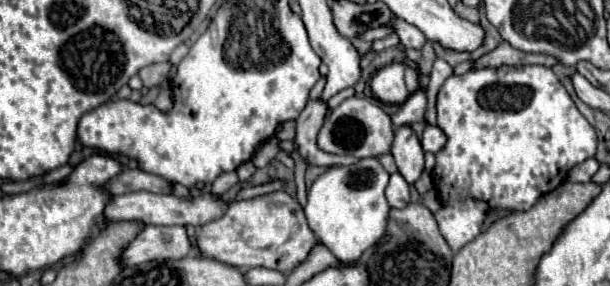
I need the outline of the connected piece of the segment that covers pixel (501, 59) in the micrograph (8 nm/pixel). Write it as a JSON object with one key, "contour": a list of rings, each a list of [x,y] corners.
{"contour":[[[501,43],[497,49],[493,49],[491,53],[485,53],[481,55],[475,63],[473,63],[473,69],[481,69],[481,67],[501,67],[501,65],[545,65],[545,67],[553,67],[557,63],[555,57],[549,57],[549,55],[533,55],[533,53],[523,53],[523,51],[517,51],[513,49],[511,45],[507,43]]]}

